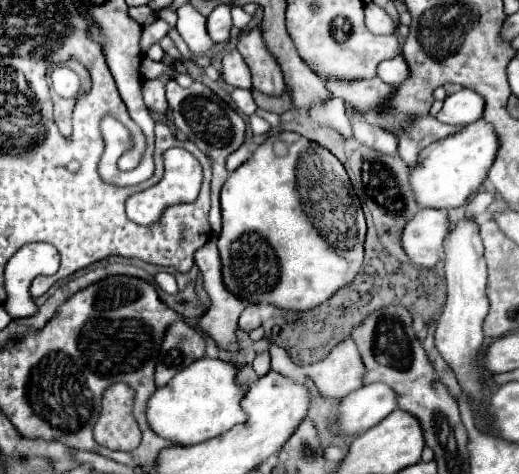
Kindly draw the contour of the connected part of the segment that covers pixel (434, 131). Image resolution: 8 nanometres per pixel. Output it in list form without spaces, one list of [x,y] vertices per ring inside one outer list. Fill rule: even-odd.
[[[428,114],[424,118],[420,118],[420,122],[416,122],[416,126],[412,126],[412,130],[408,130],[408,134],[404,134],[404,138],[398,138],[398,154],[406,162],[408,170],[412,170],[418,162],[420,150],[424,150],[428,144],[432,144],[440,138],[446,138],[448,134],[454,134],[456,130],[460,130],[460,128],[442,124]]]

